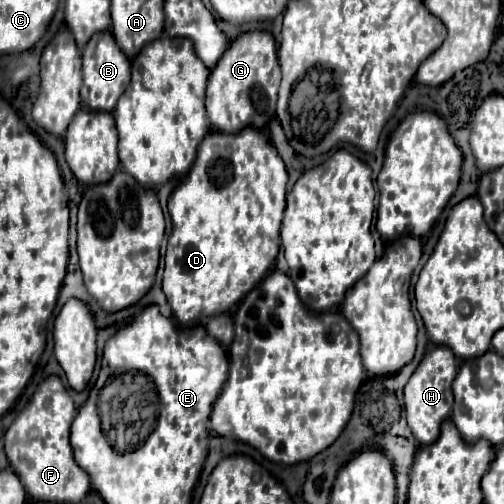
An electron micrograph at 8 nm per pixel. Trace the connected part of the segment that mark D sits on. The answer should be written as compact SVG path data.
M244 128L238 134L212 132L204 138L192 170L186 178L182 178L168 200L172 234L166 248L162 290L180 324L196 324L200 318L228 312L274 268L280 252L280 224L286 206L286 182L288 174L284 162L262 132Z

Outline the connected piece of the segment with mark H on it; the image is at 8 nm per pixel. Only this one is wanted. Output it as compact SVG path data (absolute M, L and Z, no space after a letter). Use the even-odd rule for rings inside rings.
M432 346L422 362L418 364L416 372L412 374L410 382L404 388L404 402L406 402L406 418L408 418L408 426L412 428L414 438L422 444L428 446L432 442L436 442L436 438L440 436L440 426L444 420L450 418L452 412L452 380L458 372L458 360L452 354L452 350L444 348L444 346Z

